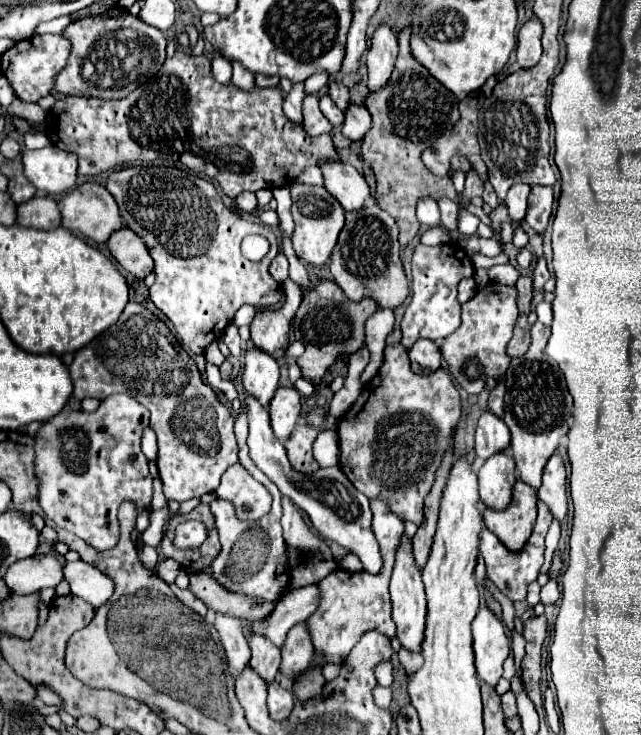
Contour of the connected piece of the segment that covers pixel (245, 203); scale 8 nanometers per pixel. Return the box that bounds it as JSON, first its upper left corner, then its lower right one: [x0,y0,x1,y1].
[235,191,257,213]

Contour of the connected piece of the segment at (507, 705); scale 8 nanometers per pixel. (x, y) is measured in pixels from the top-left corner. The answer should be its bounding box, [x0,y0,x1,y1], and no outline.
[501,691,517,719]

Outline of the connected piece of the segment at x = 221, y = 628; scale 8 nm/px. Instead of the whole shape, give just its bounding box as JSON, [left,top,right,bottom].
[215,615,251,675]

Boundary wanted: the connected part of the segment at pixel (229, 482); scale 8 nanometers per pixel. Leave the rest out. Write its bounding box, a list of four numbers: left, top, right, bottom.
[215,463,271,521]

